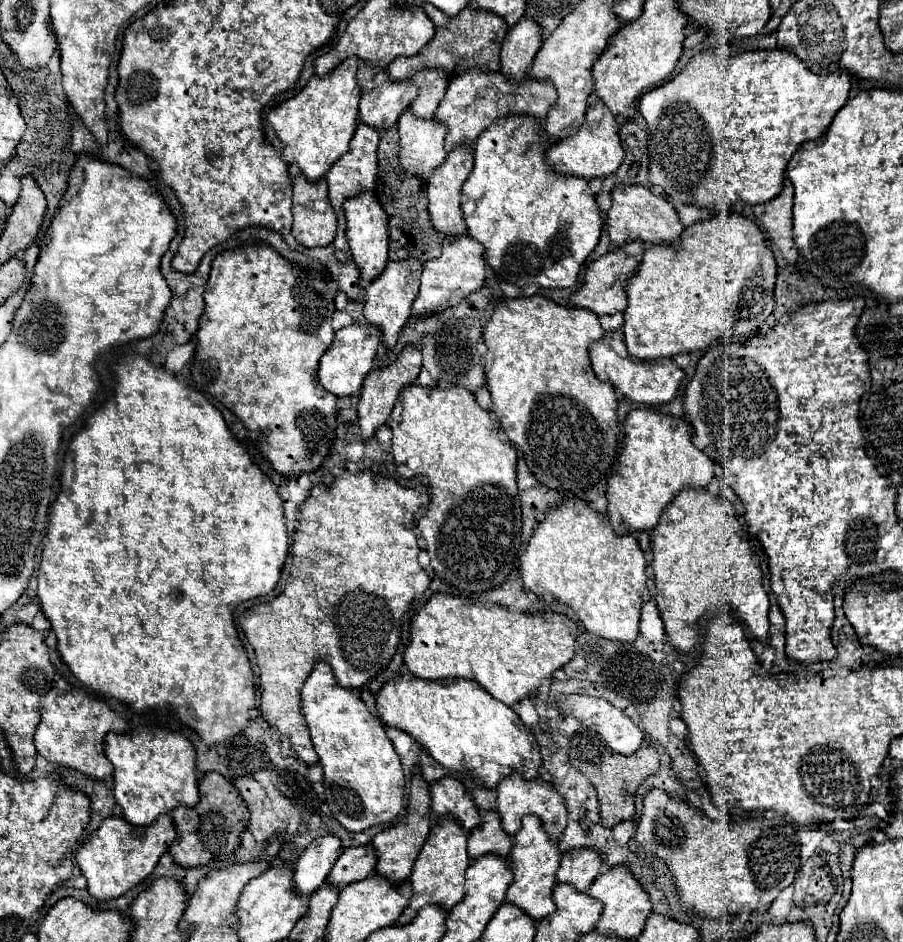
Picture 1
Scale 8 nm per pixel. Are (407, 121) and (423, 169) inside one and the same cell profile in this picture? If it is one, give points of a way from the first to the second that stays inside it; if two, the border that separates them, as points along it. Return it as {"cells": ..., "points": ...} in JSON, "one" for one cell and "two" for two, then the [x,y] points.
{"cells":"one","points":[[427,163]]}

